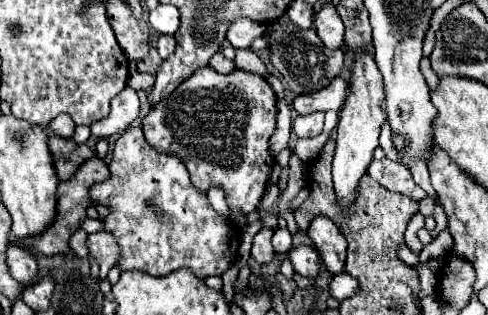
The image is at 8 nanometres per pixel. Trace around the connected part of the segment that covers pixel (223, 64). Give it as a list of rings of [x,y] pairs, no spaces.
[[[221,50],[215,52],[215,54],[209,58],[209,66],[211,66],[213,70],[217,70],[219,74],[229,74],[231,70],[235,70],[235,62],[227,60]]]

